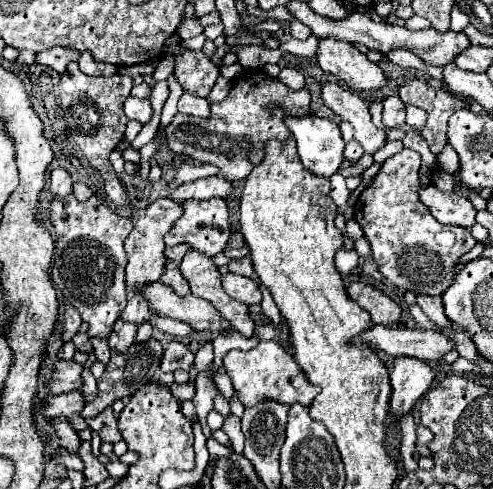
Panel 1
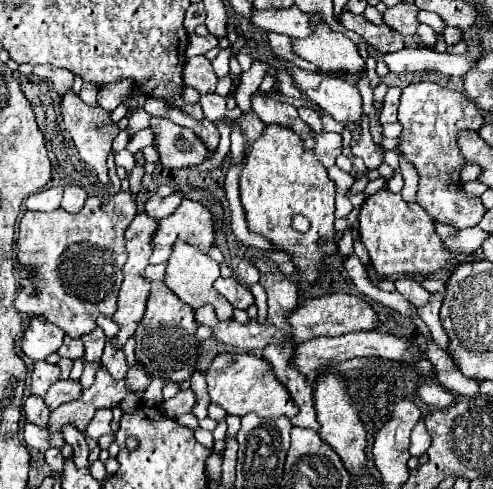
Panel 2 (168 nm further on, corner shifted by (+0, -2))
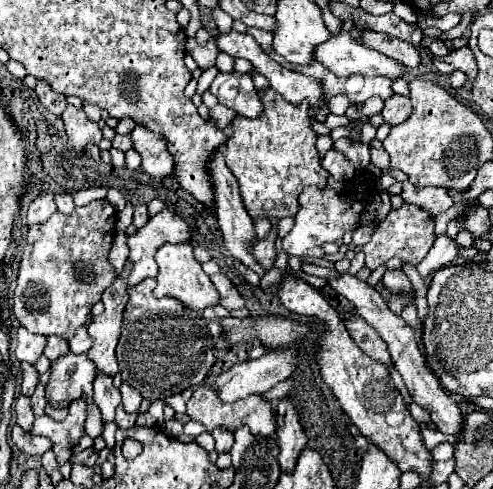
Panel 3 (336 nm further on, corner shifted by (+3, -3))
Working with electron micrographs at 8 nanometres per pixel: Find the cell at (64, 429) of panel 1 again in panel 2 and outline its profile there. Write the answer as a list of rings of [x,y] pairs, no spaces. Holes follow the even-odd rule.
[[[25,423],[25,427],[23,427],[23,439],[25,439],[25,443],[31,449],[41,451],[41,453],[45,453],[49,447],[61,449],[65,445],[63,435],[53,435],[47,429],[39,429],[39,427],[31,425],[31,423]]]

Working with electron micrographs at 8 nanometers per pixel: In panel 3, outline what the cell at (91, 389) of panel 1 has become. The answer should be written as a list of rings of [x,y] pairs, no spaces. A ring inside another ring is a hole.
[[[38,384],[36,392],[32,394],[32,408],[34,408],[34,414],[36,414],[36,416],[42,416],[46,404],[48,404],[48,400],[46,400],[46,394],[44,394],[44,386]]]

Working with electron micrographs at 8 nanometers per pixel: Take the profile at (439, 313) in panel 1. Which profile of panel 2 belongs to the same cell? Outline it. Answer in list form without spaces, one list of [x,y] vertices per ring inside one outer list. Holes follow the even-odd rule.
[[[399,277],[395,279],[397,291],[415,307],[423,307],[429,301],[429,291],[425,291],[415,279],[411,277]]]

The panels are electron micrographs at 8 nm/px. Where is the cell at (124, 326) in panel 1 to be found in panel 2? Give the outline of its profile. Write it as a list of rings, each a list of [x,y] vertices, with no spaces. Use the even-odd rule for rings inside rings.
[[[107,339],[107,345],[105,345],[105,351],[103,351],[103,357],[101,357],[101,365],[105,365],[105,369],[109,371],[109,375],[117,381],[121,381],[127,373],[127,365],[125,365],[125,357],[123,357],[123,351],[117,351],[111,343],[111,339]]]

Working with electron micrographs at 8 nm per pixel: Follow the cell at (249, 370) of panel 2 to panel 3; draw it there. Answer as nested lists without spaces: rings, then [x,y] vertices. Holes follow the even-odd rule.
[[[206,380],[204,384],[200,384],[200,386],[194,388],[194,394],[188,400],[188,410],[186,412],[188,412],[188,416],[192,420],[202,422],[208,432],[212,432],[212,428],[218,428],[218,426],[228,428],[228,430],[234,432],[242,424],[250,426],[250,430],[254,434],[260,434],[260,436],[270,436],[272,432],[278,430],[278,424],[276,424],[278,416],[272,410],[270,400],[266,400],[262,394],[252,394],[252,396],[246,396],[246,398],[242,398],[238,402],[222,402],[220,396],[218,396],[218,390],[214,386],[214,382],[210,382],[210,380]]]

